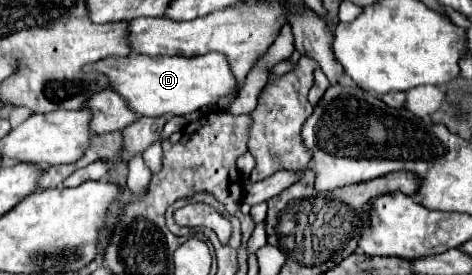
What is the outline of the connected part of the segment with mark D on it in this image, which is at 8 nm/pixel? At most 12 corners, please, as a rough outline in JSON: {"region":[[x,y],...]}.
{"region":[[224,54],[110,56],[88,70],[140,116],[238,94]]}

